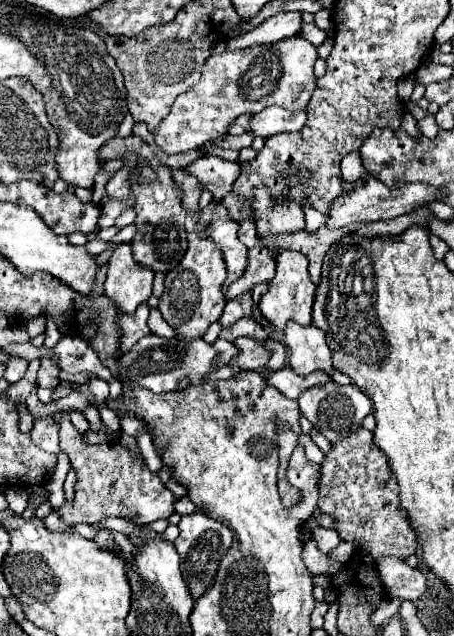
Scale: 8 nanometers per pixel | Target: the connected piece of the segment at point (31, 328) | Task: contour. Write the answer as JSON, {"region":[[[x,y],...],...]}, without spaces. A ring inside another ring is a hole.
{"region":[[[45,316],[32,318],[26,322],[25,327],[30,336],[30,339],[33,339],[34,337],[37,337],[38,335],[45,333],[46,318]]]}

